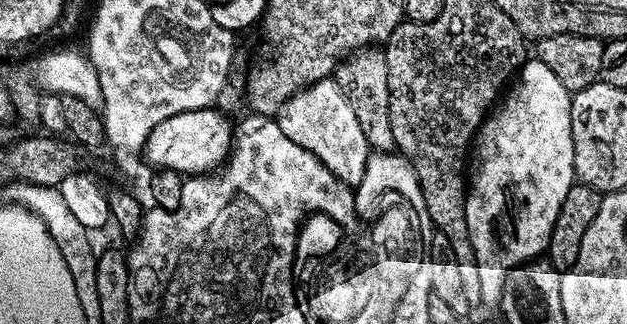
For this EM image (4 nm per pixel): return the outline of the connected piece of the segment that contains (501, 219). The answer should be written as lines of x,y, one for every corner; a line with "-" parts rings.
537,59
524,60
506,93
502,98
503,106
501,101
494,110
495,117
494,113
488,116
477,134
477,149
479,145
479,157
483,162
480,163
475,178
470,178
465,207
477,275
481,275
479,301
492,307
499,304
507,272
516,269
518,265
536,260
546,250
553,223
557,223
557,211
561,211
565,195
569,195
572,185
577,181
571,134
572,94
561,87
557,75
553,75
553,71
549,71
549,67
545,67
545,63

